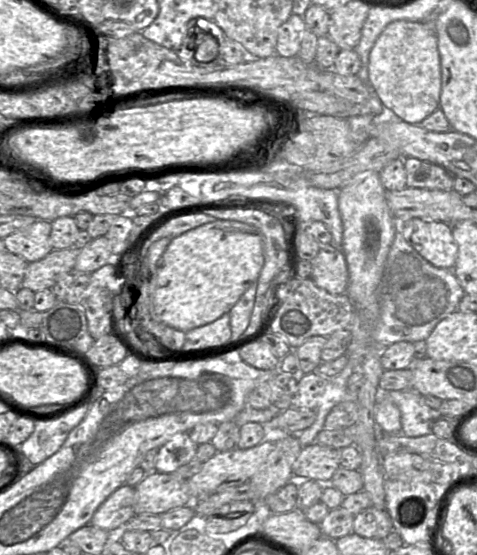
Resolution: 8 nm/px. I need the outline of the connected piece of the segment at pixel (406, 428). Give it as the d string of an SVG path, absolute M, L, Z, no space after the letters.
M412 389L391 391L390 400L401 413L401 432L407 437L419 437L432 433L434 421L440 417L423 401L421 394Z

